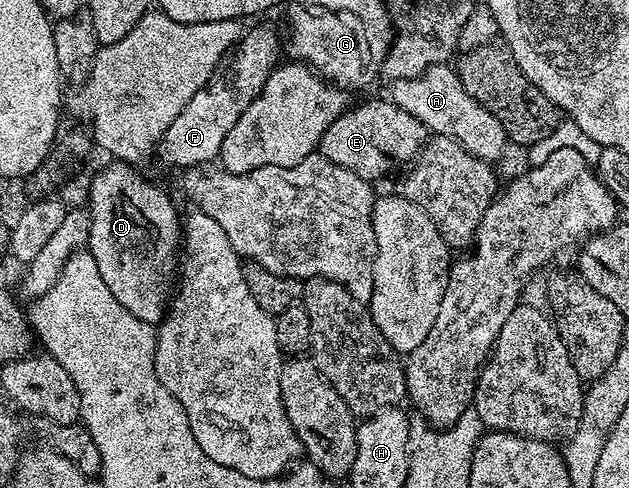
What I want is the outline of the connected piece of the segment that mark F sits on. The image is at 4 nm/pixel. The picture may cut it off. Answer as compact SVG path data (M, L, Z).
M259 30L256 34L244 33L242 40L245 42L241 51L233 54L235 60L235 82L228 84L224 90L211 90L204 88L198 90L177 112L177 120L169 124L169 128L163 134L161 154L171 166L191 166L187 168L199 168L202 162L216 161L219 158L219 150L225 144L225 136L229 136L229 128L241 120L245 108L257 100L257 96L265 88L269 76L280 65L279 50L281 54L281 38L271 30Z

